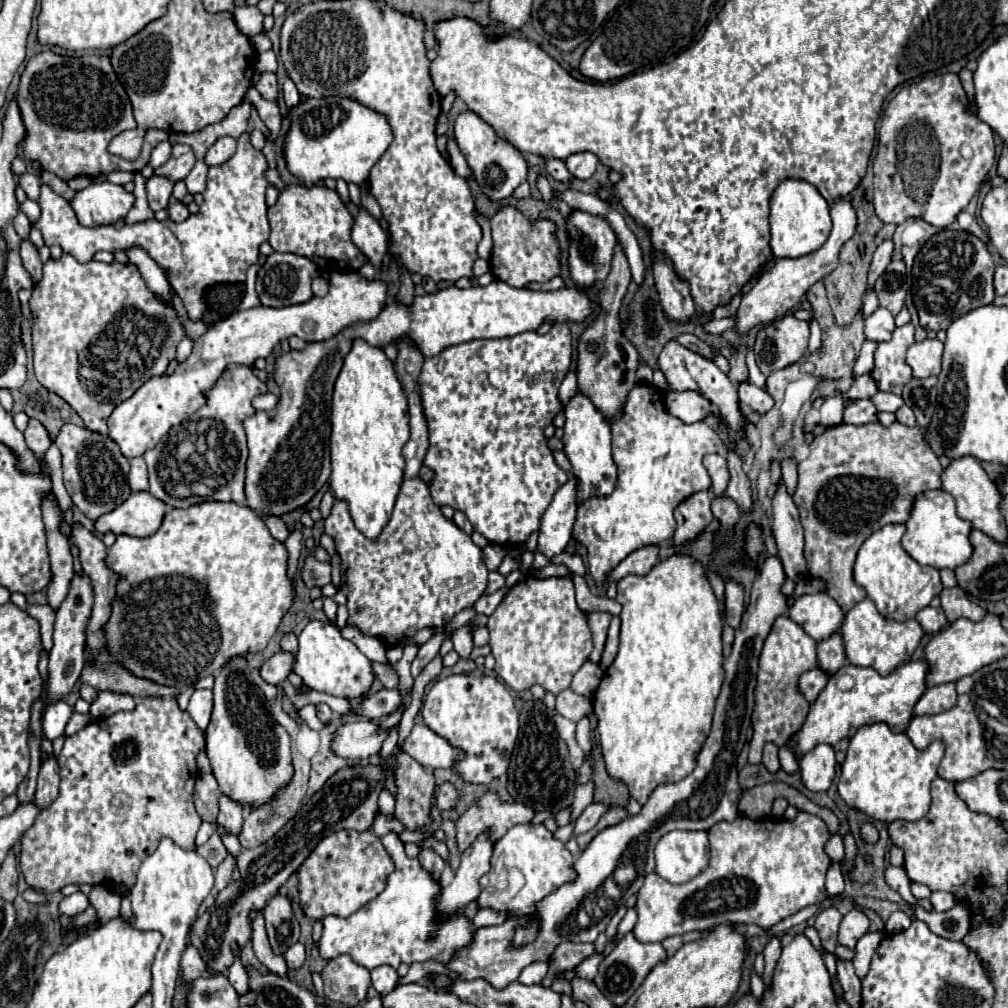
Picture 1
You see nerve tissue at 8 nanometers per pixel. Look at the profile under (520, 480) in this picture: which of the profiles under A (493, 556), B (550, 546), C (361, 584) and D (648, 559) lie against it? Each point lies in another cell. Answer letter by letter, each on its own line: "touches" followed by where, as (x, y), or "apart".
A: touches (500, 545)
B: touches (550, 503)
C: touches (432, 497)
D: apart

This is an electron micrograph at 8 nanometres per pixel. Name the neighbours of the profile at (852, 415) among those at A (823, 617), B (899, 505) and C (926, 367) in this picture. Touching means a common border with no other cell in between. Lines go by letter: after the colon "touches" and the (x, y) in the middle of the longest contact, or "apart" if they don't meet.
A: apart
B: touches (857, 424)
C: apart

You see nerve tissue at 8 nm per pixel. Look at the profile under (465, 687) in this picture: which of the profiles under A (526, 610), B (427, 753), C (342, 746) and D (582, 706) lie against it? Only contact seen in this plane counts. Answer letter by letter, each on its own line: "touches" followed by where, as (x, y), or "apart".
A: touches (505, 684)
B: touches (448, 743)
C: apart
D: apart

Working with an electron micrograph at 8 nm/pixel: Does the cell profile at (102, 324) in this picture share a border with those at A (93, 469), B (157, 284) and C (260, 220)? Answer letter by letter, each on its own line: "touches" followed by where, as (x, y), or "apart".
A: touches (95, 431)
B: touches (148, 287)
C: touches (78, 260)

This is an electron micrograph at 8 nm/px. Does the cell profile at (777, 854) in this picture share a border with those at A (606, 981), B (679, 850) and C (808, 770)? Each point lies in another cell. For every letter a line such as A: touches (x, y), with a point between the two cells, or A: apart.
A: touches (643, 942)
B: touches (697, 874)
C: apart

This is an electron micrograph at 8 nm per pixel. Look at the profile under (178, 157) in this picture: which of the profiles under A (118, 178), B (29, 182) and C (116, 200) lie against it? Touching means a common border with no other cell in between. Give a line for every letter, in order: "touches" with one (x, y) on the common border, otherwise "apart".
A: apart
B: apart
C: apart

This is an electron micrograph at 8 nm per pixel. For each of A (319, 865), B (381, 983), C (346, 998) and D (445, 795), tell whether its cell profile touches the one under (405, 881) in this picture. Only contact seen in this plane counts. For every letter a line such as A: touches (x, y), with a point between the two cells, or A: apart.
A: touches (378, 893)
B: touches (383, 964)
C: touches (350, 958)
D: apart

